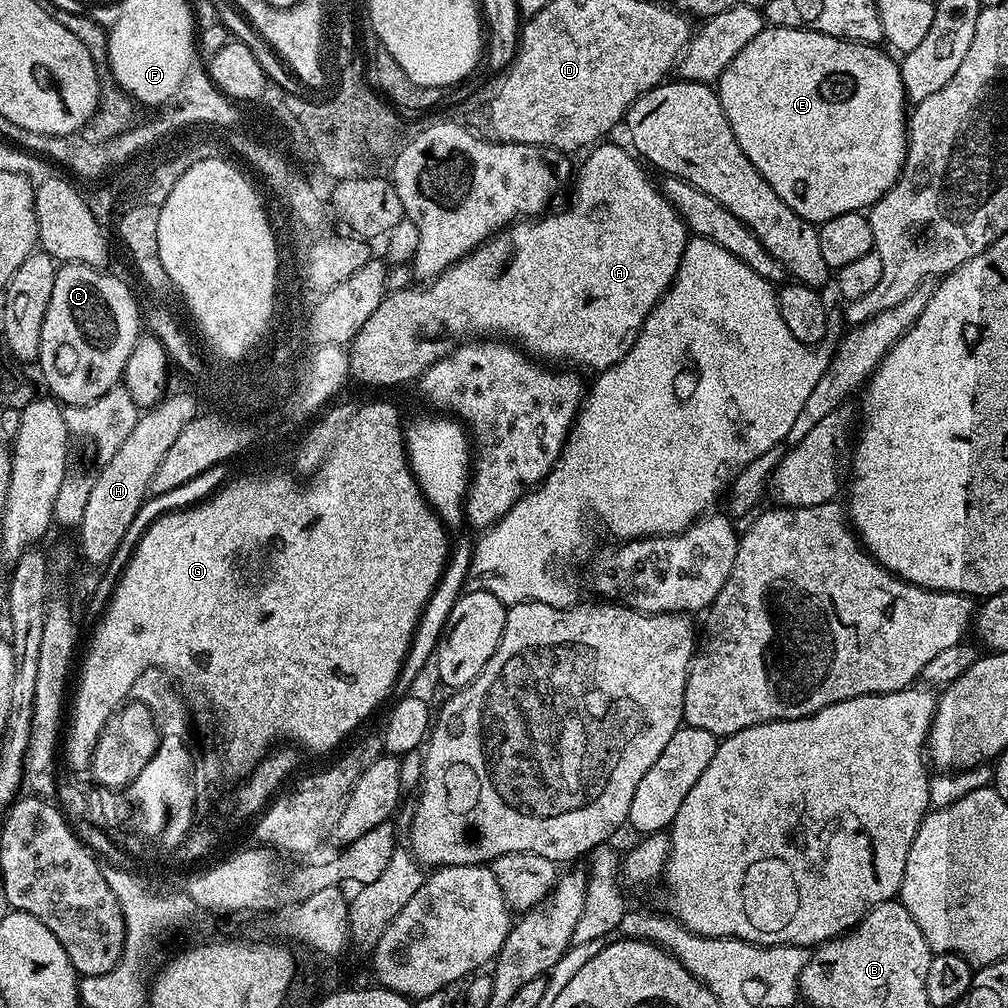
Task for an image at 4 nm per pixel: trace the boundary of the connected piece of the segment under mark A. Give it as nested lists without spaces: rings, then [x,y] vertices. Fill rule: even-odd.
[[[597,143],[587,153],[589,156],[585,158],[584,165],[581,168],[579,165],[574,176],[576,185],[572,188],[573,204],[565,212],[549,211],[539,218],[517,219],[501,228],[496,235],[489,236],[479,248],[475,248],[468,255],[463,256],[457,264],[451,264],[442,275],[420,287],[424,289],[404,288],[401,292],[389,291],[378,306],[378,310],[374,310],[374,314],[370,314],[370,318],[366,318],[362,330],[358,330],[358,334],[350,342],[347,355],[351,379],[353,381],[355,379],[361,380],[364,384],[404,384],[407,380],[413,379],[412,381],[415,381],[424,375],[424,371],[431,364],[448,355],[454,347],[454,342],[463,341],[465,337],[503,338],[505,341],[519,346],[537,361],[547,362],[552,366],[571,366],[576,370],[593,368],[593,373],[596,374],[614,367],[634,346],[638,334],[644,329],[646,318],[652,313],[656,303],[668,293],[669,286],[678,274],[678,266],[682,262],[682,254],[688,245],[690,233],[684,221],[674,210],[674,206],[665,198],[663,191],[658,187],[657,181],[655,184],[648,177],[649,169],[627,147],[625,147],[626,149],[619,148],[616,144],[608,143]]]

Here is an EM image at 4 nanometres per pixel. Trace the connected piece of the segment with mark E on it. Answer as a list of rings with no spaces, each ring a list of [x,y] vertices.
[[[768,26],[762,34],[758,34],[758,38],[754,38],[754,42],[750,42],[750,46],[742,49],[742,54],[738,54],[738,58],[734,58],[734,62],[730,62],[730,66],[726,66],[726,70],[720,75],[718,81],[720,105],[730,122],[730,130],[734,130],[734,138],[738,138],[738,146],[742,146],[746,158],[750,158],[750,162],[759,170],[762,178],[766,178],[774,194],[778,194],[778,198],[782,198],[782,202],[786,202],[786,206],[790,206],[794,214],[819,226],[838,214],[864,212],[876,204],[878,198],[882,198],[882,194],[886,194],[886,190],[890,190],[890,186],[894,186],[894,182],[900,177],[900,171],[908,153],[908,120],[906,108],[904,112],[906,97],[900,66],[895,59],[892,61],[891,58],[893,59],[880,46],[857,44],[854,40],[843,40],[810,32],[807,28]]]

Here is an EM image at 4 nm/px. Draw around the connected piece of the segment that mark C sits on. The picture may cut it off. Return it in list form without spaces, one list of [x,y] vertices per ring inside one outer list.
[[[61,263],[56,270],[54,290],[50,294],[50,306],[46,306],[46,318],[42,322],[42,342],[38,367],[48,383],[53,397],[61,405],[77,405],[94,402],[107,391],[119,385],[125,375],[128,359],[137,340],[142,336],[142,314],[132,297],[132,292],[108,270],[91,268],[89,264]]]

